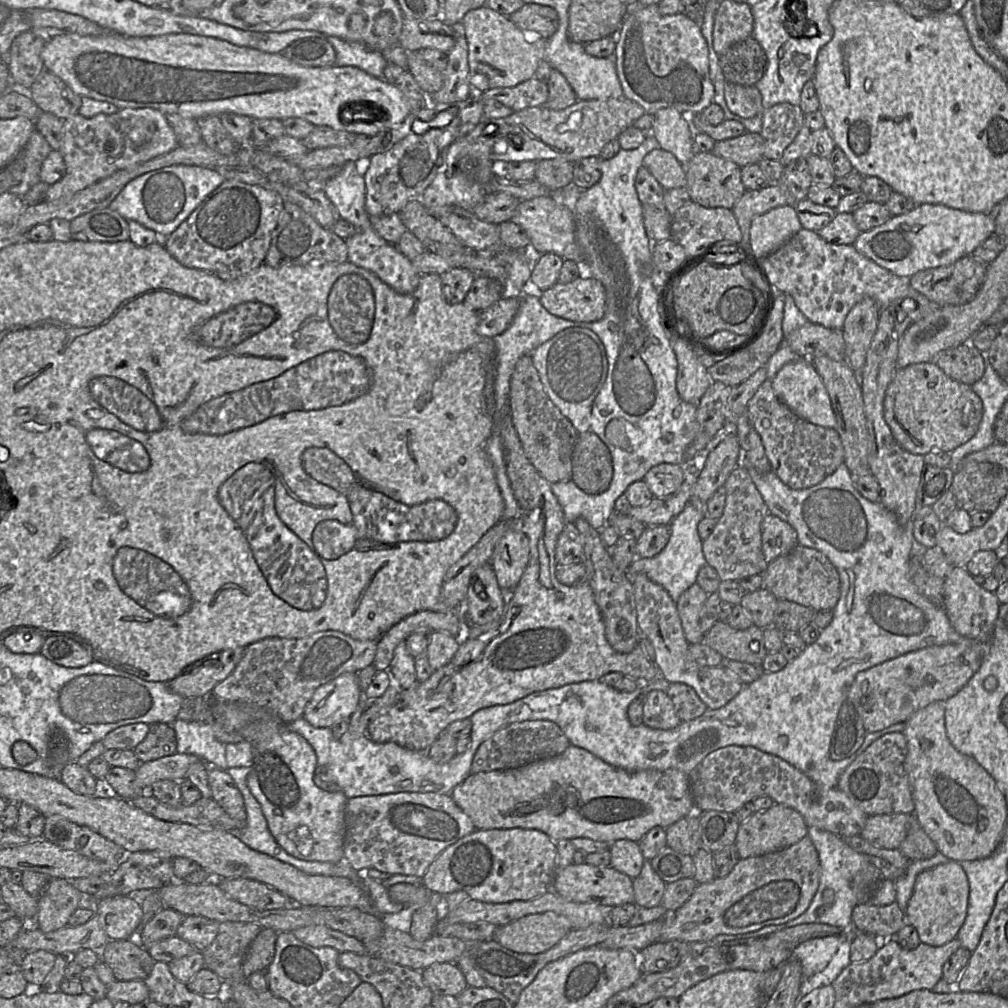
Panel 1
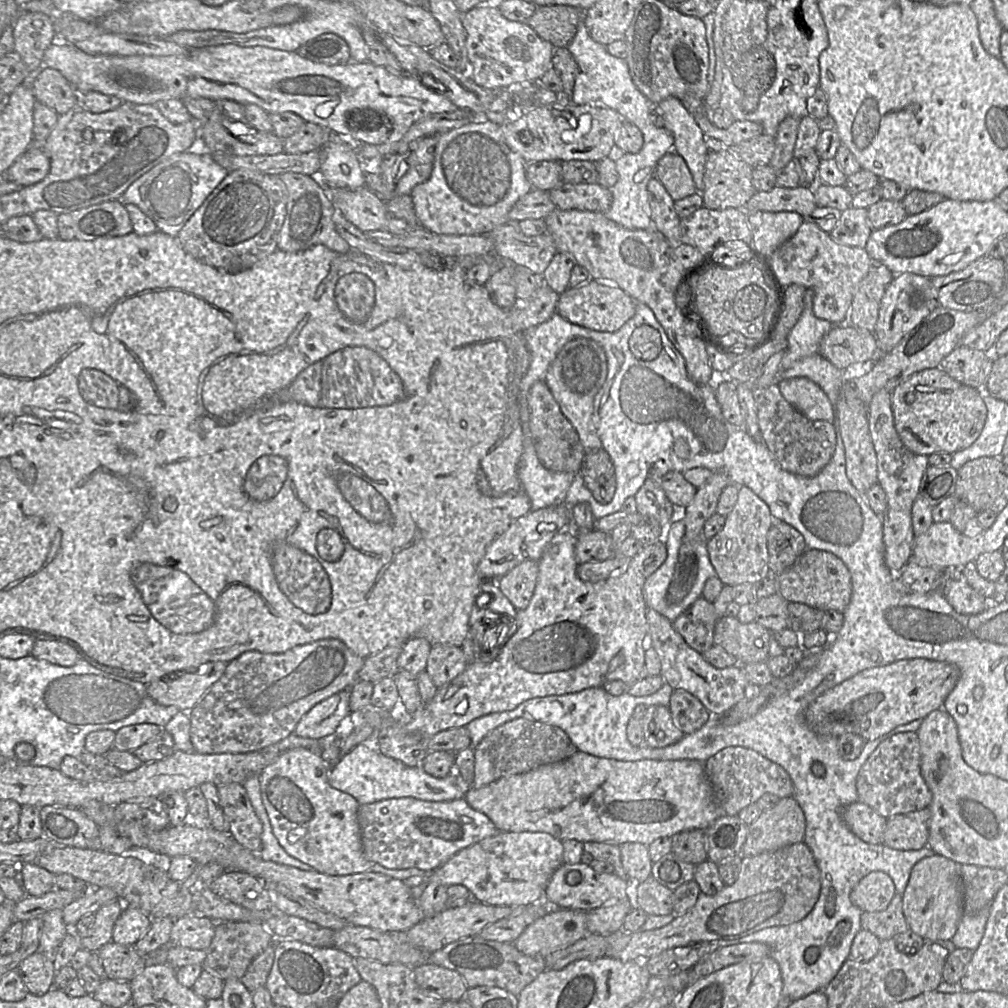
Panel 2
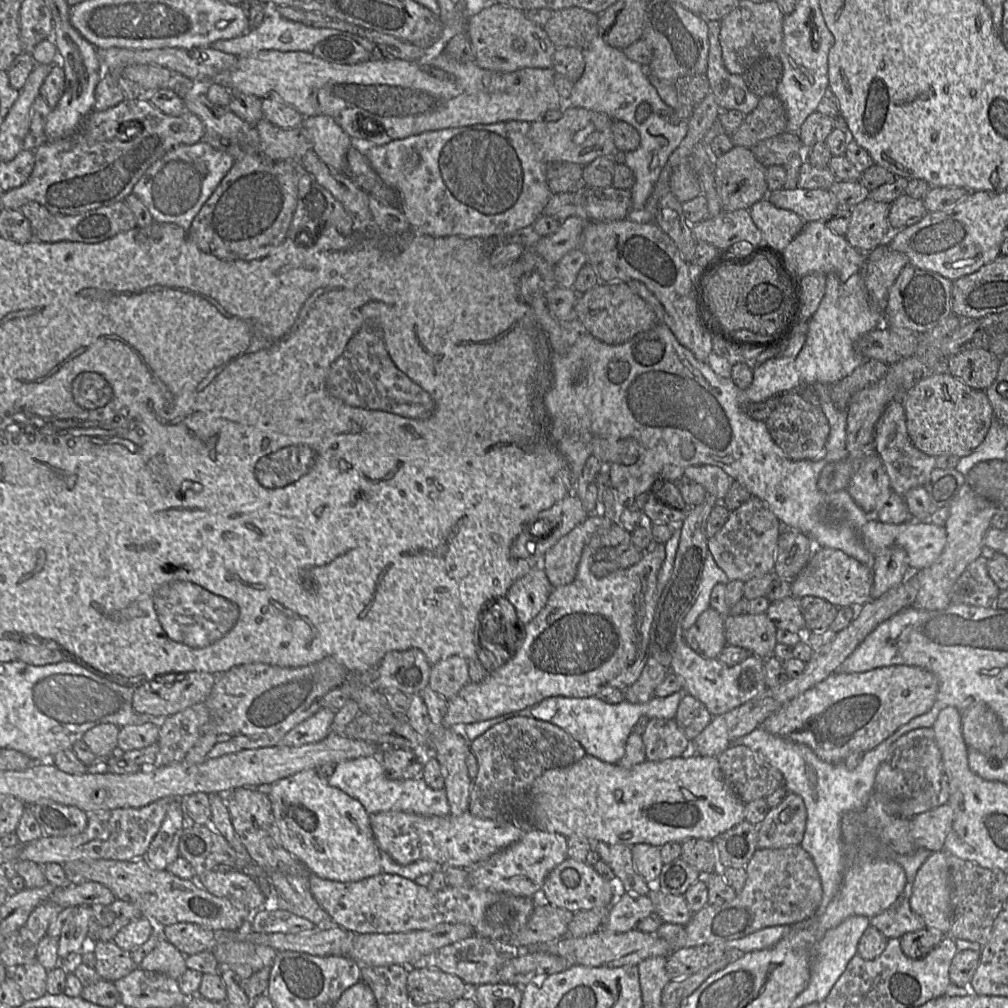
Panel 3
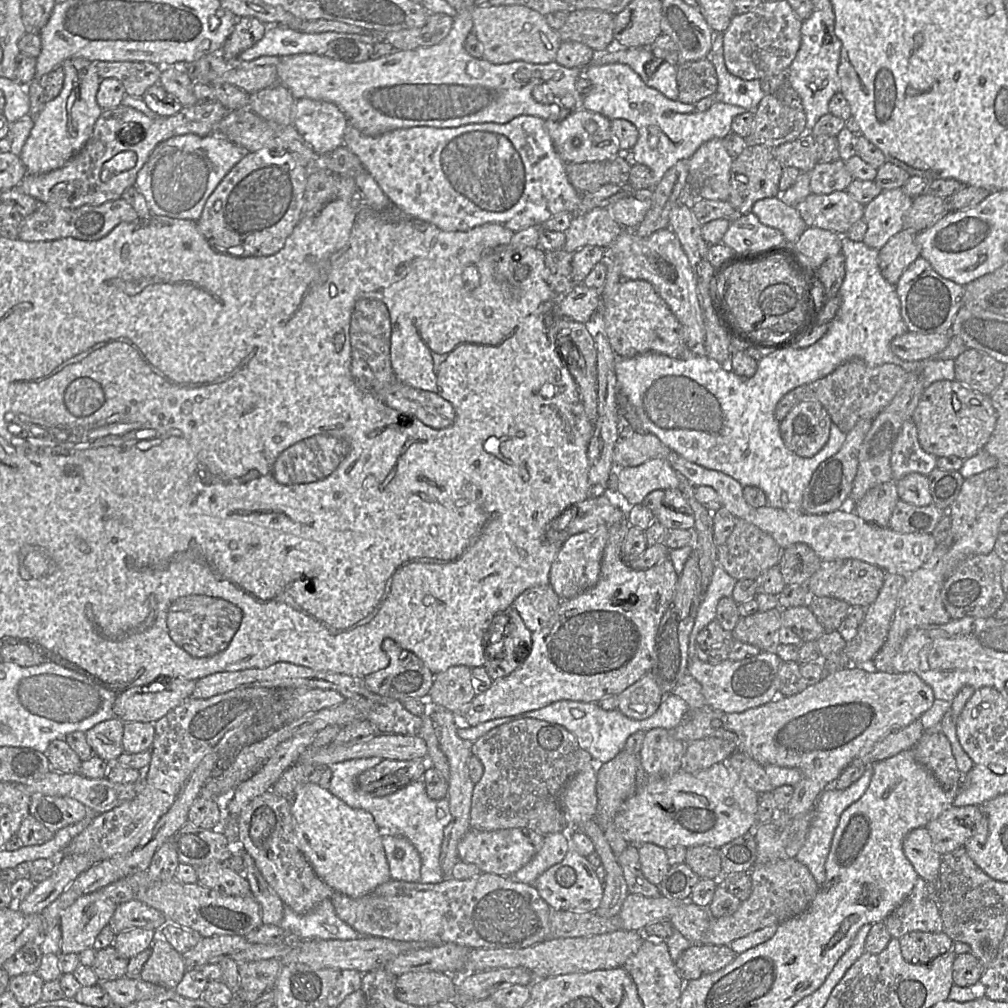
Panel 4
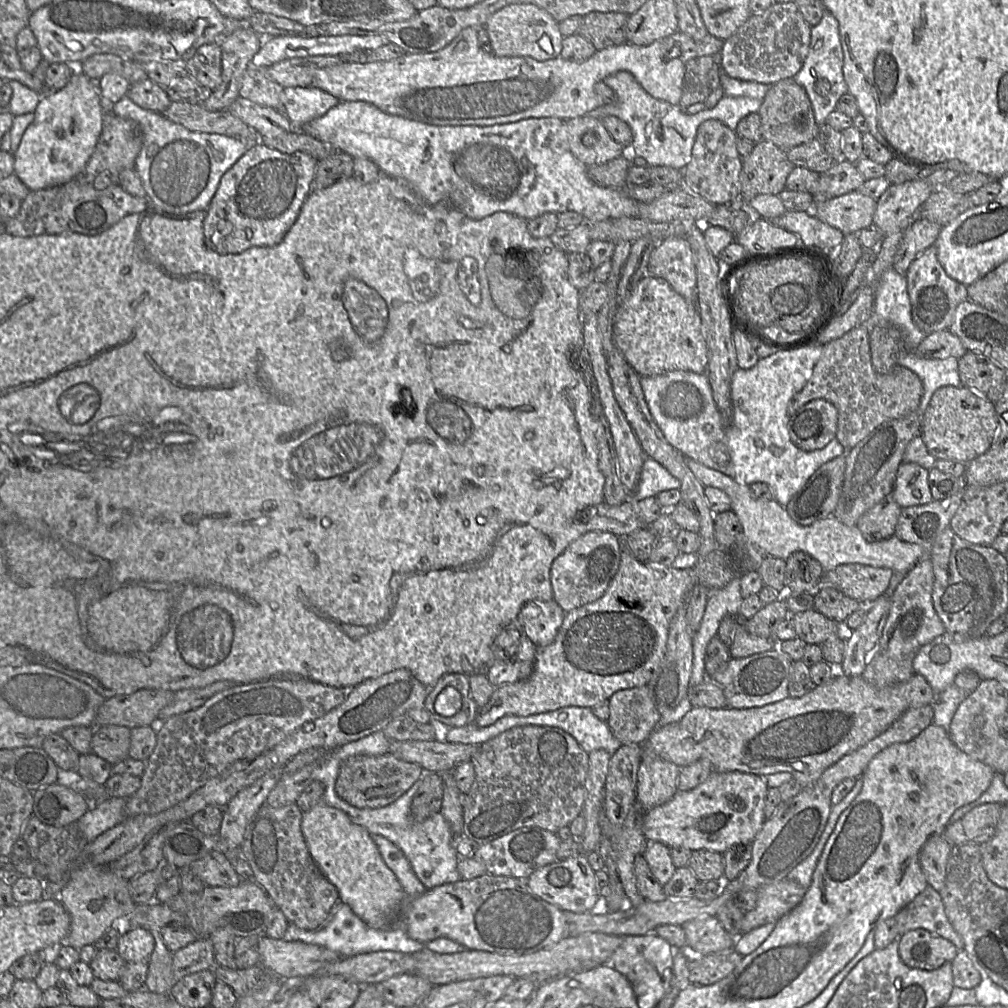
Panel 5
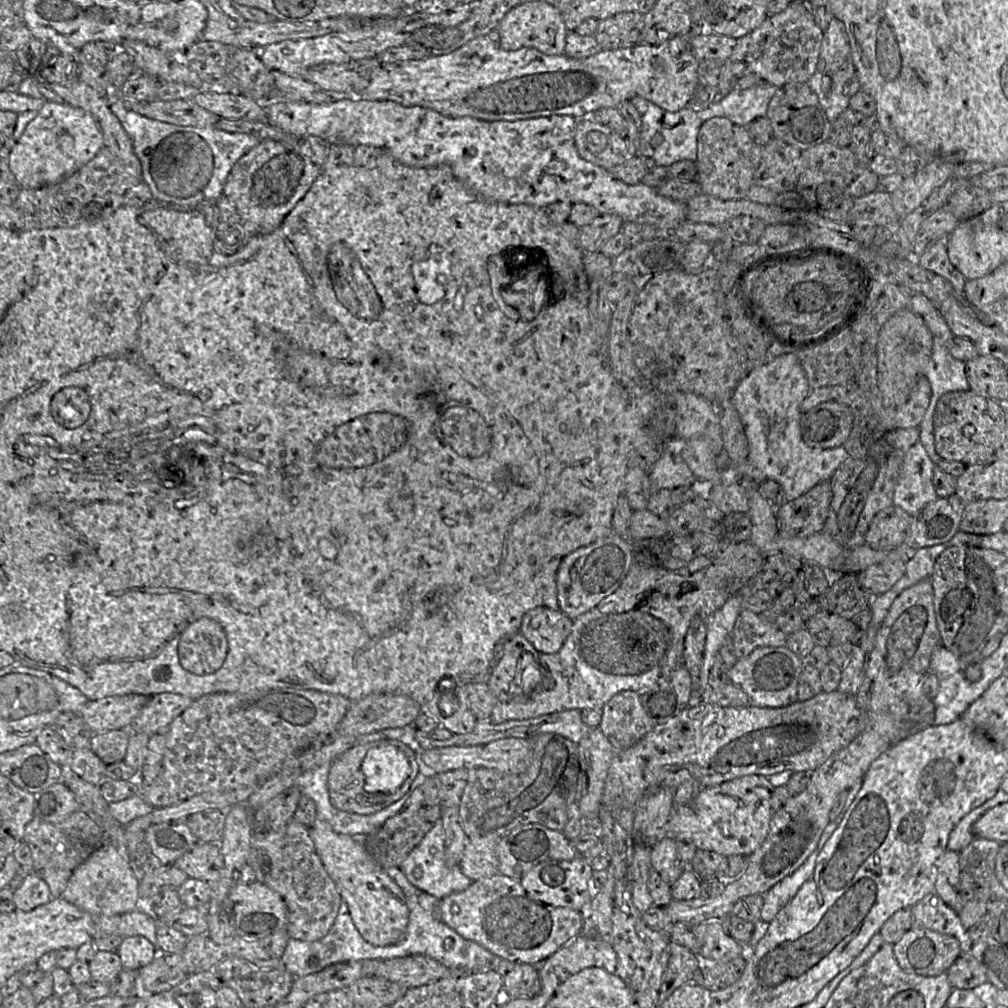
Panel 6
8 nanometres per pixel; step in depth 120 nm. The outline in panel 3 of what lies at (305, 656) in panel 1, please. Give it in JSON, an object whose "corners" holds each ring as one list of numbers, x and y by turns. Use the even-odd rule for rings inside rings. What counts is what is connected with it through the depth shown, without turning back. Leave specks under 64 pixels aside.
{"corners":[[332,657,297,668,264,663,232,667,217,676,205,699,209,719,183,761,201,764,228,753,278,745,286,733,322,708,322,699,329,691,350,677,351,673]]}

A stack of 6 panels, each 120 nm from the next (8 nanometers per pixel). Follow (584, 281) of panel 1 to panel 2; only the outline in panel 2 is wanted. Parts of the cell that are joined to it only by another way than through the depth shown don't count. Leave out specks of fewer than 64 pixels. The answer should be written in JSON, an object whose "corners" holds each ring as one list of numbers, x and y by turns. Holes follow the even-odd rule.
{"corners":[[590,279,578,287,568,287,559,294,556,312,571,323,597,331,615,332,620,329,636,311,636,301,617,285,603,280]]}

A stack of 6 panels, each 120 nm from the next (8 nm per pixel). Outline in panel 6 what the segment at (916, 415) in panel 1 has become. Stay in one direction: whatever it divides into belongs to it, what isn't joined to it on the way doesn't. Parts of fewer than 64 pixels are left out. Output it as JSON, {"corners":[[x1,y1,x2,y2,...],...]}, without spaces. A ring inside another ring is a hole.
{"corners":[[971,390,943,394,937,401,933,415,936,453,948,461,966,466,988,462,1003,441,1006,411,997,401,978,395]]}

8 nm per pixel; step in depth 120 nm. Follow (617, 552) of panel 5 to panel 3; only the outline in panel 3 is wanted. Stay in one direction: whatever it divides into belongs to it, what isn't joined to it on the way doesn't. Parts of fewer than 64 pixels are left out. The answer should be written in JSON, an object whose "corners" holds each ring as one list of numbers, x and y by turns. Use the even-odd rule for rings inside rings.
{"corners":[[591,514,563,536,543,557,542,567,553,587,571,583,584,546,602,527,604,516]]}

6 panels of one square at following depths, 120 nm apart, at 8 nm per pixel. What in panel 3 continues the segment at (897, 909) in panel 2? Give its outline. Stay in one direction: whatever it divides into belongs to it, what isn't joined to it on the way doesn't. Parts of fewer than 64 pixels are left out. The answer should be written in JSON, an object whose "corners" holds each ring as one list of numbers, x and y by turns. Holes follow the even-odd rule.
{"corners":[[915,877,911,882,906,882,906,885,897,898,897,900,882,913,870,918,870,926,877,928,887,939,900,938,908,932,915,932,926,928,925,922,921,916,912,911,910,907,910,898,912,895,913,883]]}

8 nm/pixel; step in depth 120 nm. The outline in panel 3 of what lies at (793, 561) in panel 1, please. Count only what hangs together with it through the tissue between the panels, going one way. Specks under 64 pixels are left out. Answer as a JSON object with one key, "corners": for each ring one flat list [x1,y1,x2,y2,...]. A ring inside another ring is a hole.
{"corners":[[816,548,804,569,791,581,792,597,815,596,837,607,861,607,871,599,871,567,834,548]]}

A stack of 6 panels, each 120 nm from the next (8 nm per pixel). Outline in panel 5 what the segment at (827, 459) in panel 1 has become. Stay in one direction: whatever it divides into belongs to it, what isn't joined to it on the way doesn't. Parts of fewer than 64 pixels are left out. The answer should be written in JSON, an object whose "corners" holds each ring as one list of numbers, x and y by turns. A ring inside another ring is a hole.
{"corners":[[815,399,799,408,788,421,792,443,803,451,824,448,836,438,838,411,827,400]]}

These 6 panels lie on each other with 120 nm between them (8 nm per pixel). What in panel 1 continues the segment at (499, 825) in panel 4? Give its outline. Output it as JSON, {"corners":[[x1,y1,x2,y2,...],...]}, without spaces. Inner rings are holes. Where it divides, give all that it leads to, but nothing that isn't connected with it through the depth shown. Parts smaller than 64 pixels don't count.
{"corners":[[529,720,510,724,482,742,474,754,471,773,515,769,563,753,570,741,560,727,549,720]]}

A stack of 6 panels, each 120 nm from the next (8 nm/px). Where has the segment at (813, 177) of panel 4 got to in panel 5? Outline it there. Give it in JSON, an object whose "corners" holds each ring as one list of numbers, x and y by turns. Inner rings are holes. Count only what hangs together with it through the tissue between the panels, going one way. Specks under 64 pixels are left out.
{"corners":[[843,158,827,171,820,174,822,190,828,198,838,197,861,187,865,178,858,171,854,163]]}

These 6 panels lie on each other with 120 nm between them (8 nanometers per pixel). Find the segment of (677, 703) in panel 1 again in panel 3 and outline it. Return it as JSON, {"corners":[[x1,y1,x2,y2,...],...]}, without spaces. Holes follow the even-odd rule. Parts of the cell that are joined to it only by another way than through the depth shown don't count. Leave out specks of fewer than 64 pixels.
{"corners":[[688,693,681,699,675,716,679,729,692,740,711,722,713,715,705,705]]}

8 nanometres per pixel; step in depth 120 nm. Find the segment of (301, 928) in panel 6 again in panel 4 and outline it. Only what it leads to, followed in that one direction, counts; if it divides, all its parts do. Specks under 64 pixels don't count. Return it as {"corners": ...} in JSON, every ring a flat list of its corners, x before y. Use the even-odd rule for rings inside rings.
{"corners":[[271,790,255,797,237,818,236,848,248,853,285,906,298,914,314,909,335,892,314,872,297,846,291,801]]}

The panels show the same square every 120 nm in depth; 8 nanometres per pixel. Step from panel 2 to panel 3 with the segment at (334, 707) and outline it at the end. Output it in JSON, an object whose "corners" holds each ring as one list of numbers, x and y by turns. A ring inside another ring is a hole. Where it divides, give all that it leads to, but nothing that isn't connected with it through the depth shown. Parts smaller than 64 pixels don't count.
{"corners":[[320,708,311,717,286,733,279,744,289,747,300,747,323,740,331,732,335,713,336,711,329,708]]}

